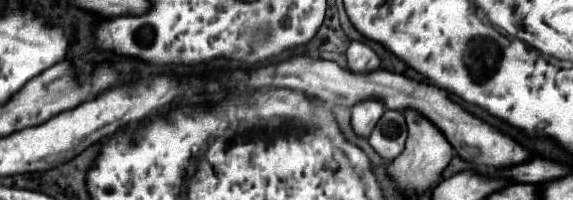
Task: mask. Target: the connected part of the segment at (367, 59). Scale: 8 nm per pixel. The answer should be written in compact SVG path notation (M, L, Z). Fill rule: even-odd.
M350 42L348 50L346 50L346 60L348 60L348 68L350 72L374 72L380 68L380 58L376 56L376 52L362 44L362 42Z

